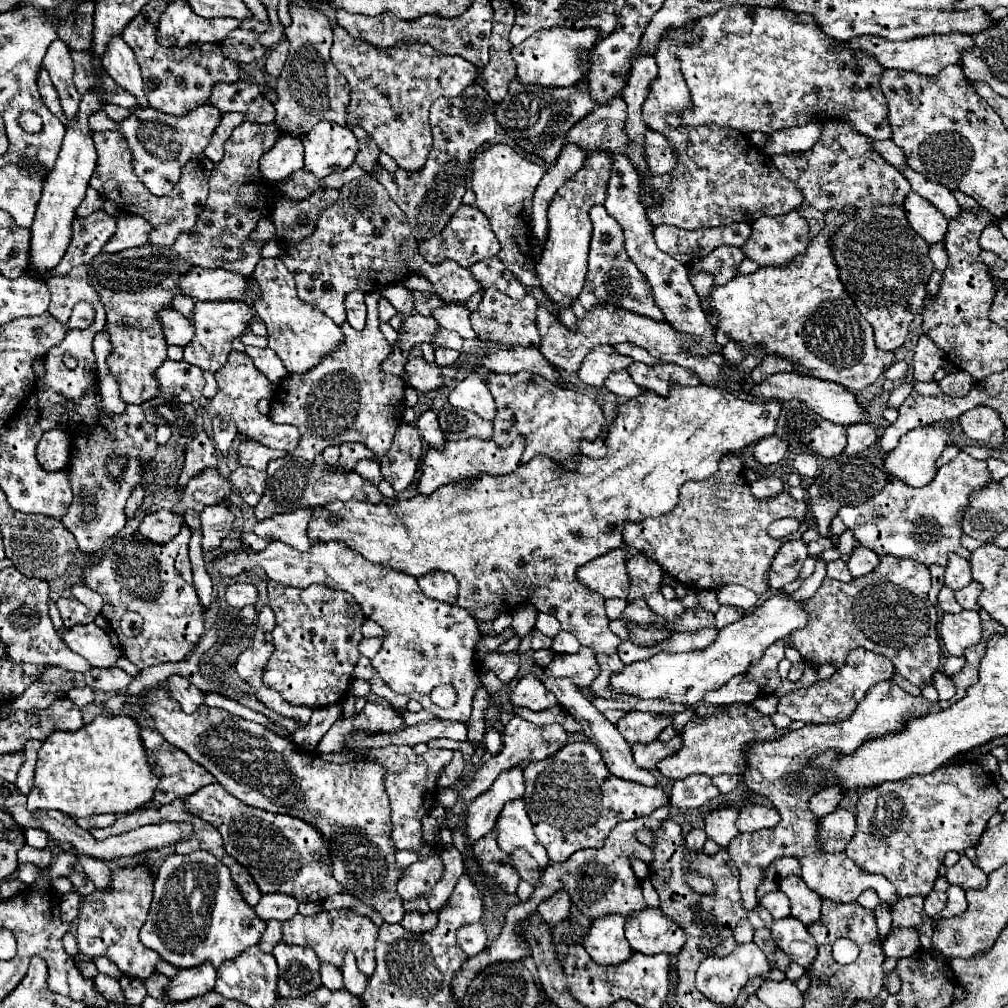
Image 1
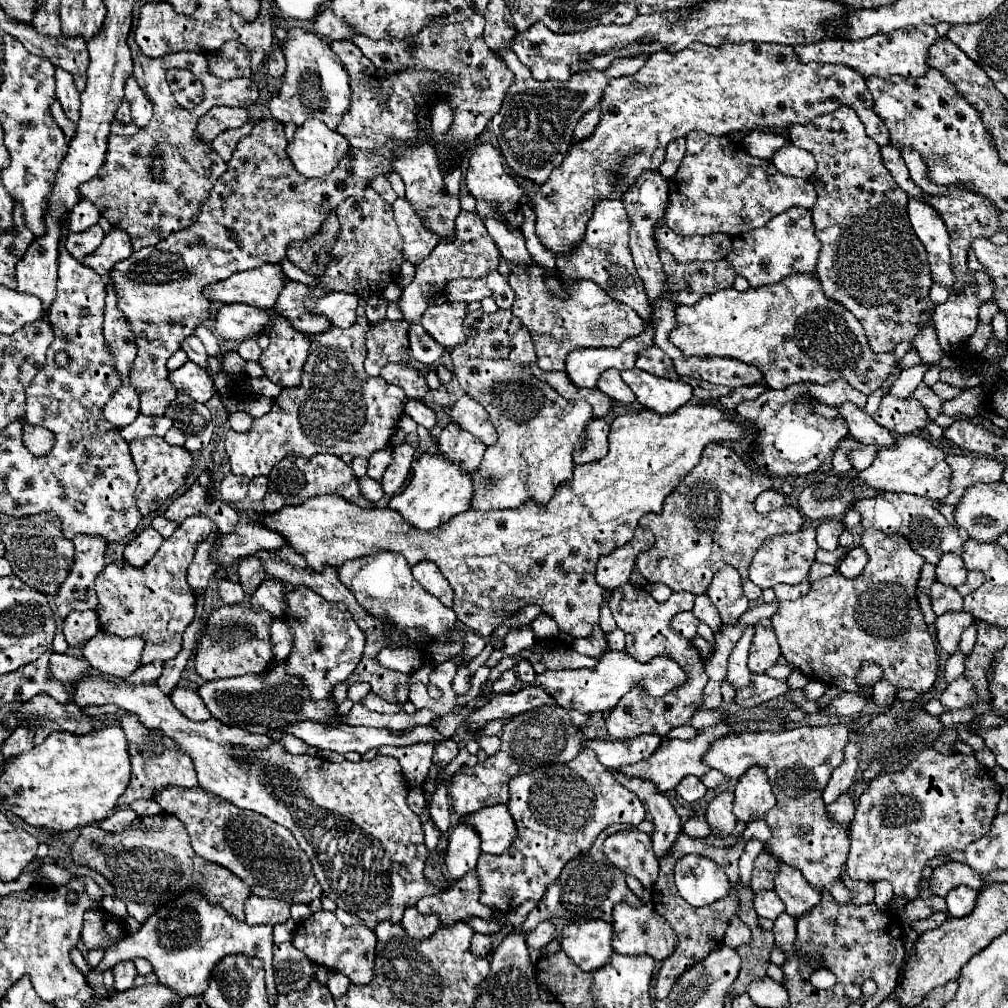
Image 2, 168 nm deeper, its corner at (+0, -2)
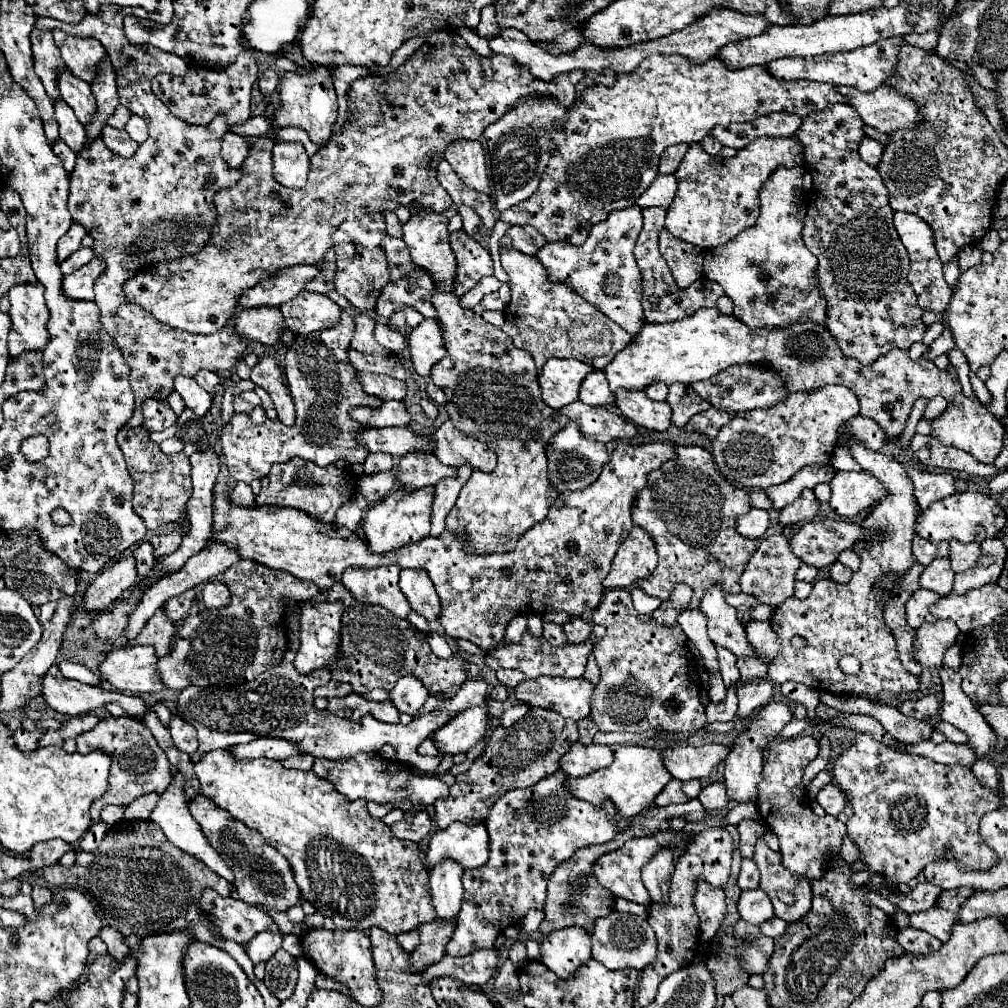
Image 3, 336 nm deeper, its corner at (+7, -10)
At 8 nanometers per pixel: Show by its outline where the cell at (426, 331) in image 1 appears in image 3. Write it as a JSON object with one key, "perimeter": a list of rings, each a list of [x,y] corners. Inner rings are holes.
{"perimeter":[[[355,316],[355,332],[351,338],[349,358],[355,370],[359,372],[377,372],[387,374],[397,380],[405,380],[405,368],[391,350],[383,350],[373,336],[375,320],[371,316]]]}

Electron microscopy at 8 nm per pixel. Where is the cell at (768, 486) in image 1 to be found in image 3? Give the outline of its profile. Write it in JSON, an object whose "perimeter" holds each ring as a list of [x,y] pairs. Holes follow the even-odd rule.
{"perimeter":[[[751,508],[737,522],[739,534],[749,536],[749,538],[763,538],[767,526],[769,526],[769,512],[767,510],[759,510],[759,508]]]}

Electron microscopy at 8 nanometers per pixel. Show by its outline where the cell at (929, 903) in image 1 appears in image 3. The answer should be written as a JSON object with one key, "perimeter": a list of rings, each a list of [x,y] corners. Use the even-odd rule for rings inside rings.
{"perimeter":[[[899,928],[897,940],[905,948],[905,952],[913,954],[931,954],[941,946],[941,942],[935,936],[917,928]]]}

